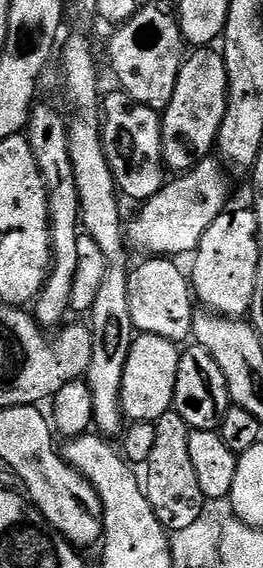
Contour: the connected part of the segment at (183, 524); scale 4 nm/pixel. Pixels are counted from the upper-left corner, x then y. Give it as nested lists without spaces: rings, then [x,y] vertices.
[[[176,411],[166,412],[159,420],[153,421],[156,430],[156,443],[152,454],[148,454],[144,465],[144,487],[146,497],[156,514],[156,518],[166,527],[167,533],[187,529],[192,522],[207,511],[206,495],[200,490],[196,479],[196,469],[192,466],[192,457],[188,454],[188,438],[192,429]]]

